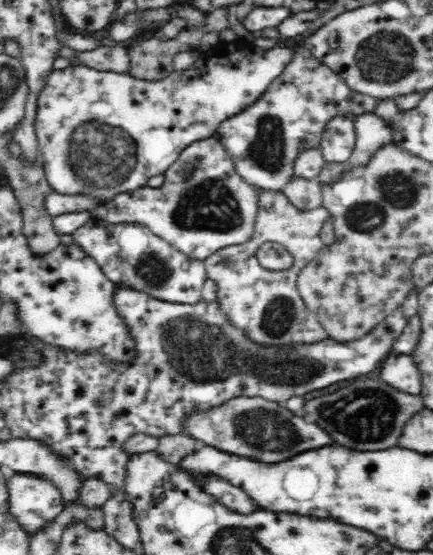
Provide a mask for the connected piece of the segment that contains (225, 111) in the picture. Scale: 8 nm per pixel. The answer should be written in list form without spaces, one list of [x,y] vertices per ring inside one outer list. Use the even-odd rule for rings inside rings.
[[[246,40],[219,41],[209,51],[200,53],[196,62],[188,70],[182,70],[182,72],[176,70],[168,77],[157,80],[138,80],[128,73],[103,72],[80,65],[70,65],[64,70],[54,70],[48,83],[44,85],[42,92],[39,93],[39,109],[36,110],[35,120],[36,134],[39,137],[40,163],[43,166],[45,177],[51,186],[51,190],[68,196],[74,196],[74,194],[91,196],[96,200],[102,201],[118,194],[146,187],[149,178],[165,174],[168,167],[178,158],[180,151],[184,150],[185,146],[188,146],[191,142],[196,142],[197,139],[216,136],[217,128],[223,120],[238,114],[245,107],[256,102],[257,98],[268,86],[271,86],[272,82],[280,77],[280,74],[283,74],[284,67],[292,60],[293,52],[294,49],[276,46],[264,50]]]

